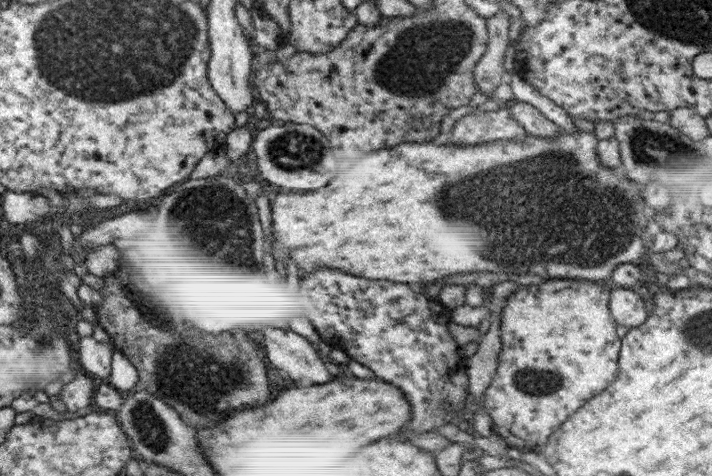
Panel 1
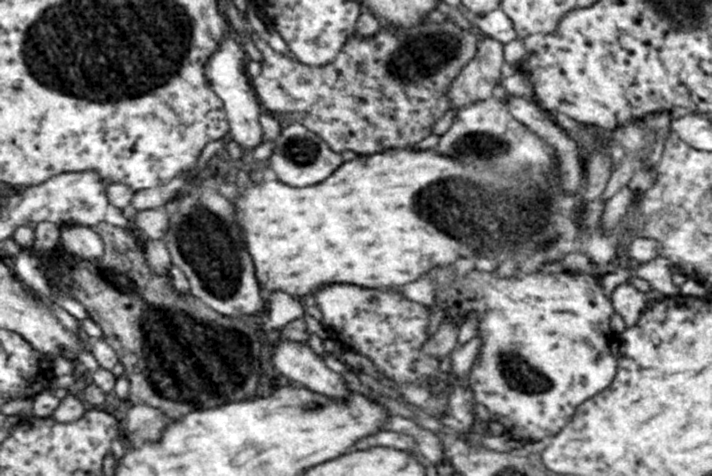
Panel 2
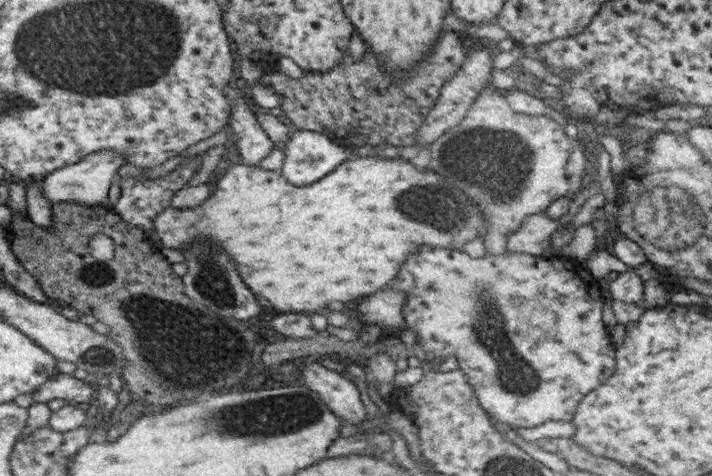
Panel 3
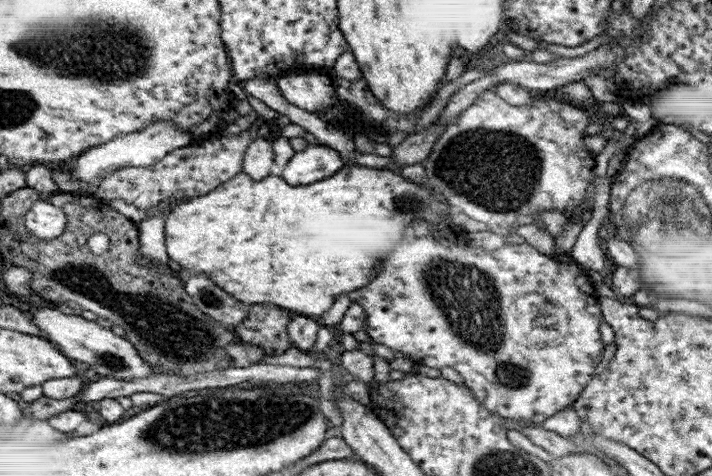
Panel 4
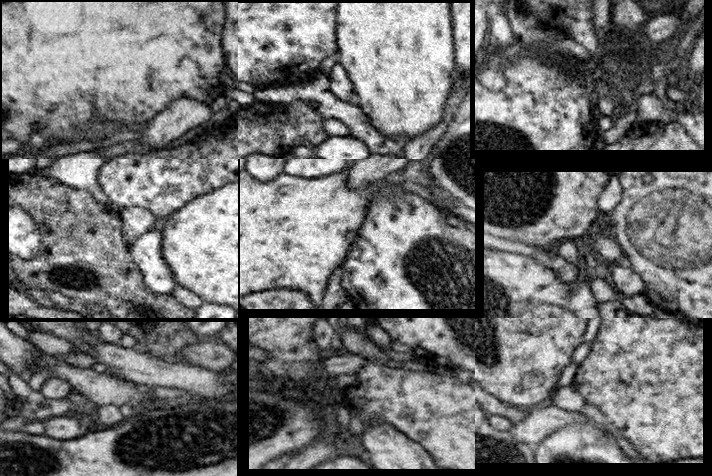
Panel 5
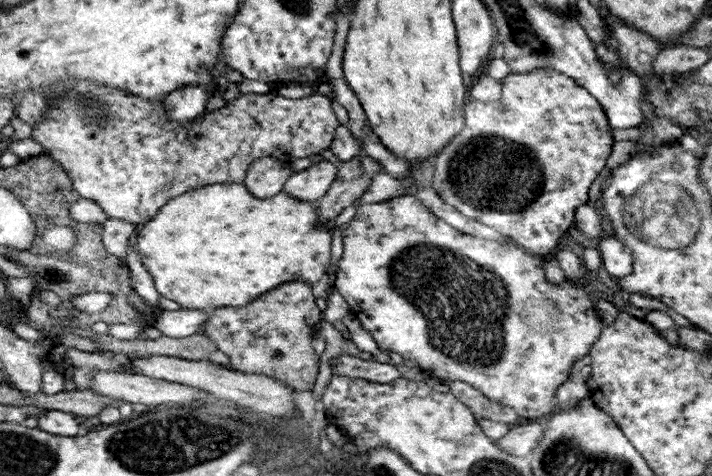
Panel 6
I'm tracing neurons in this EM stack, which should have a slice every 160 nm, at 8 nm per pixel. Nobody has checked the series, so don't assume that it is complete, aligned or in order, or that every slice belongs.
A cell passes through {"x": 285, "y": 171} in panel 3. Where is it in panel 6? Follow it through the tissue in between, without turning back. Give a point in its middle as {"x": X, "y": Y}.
{"x": 311, "y": 185}

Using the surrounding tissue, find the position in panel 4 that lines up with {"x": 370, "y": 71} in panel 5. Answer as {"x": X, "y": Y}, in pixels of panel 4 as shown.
{"x": 375, "y": 68}

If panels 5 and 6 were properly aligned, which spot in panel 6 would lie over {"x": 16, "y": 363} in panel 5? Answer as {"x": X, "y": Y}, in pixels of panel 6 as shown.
{"x": 17, "y": 358}

